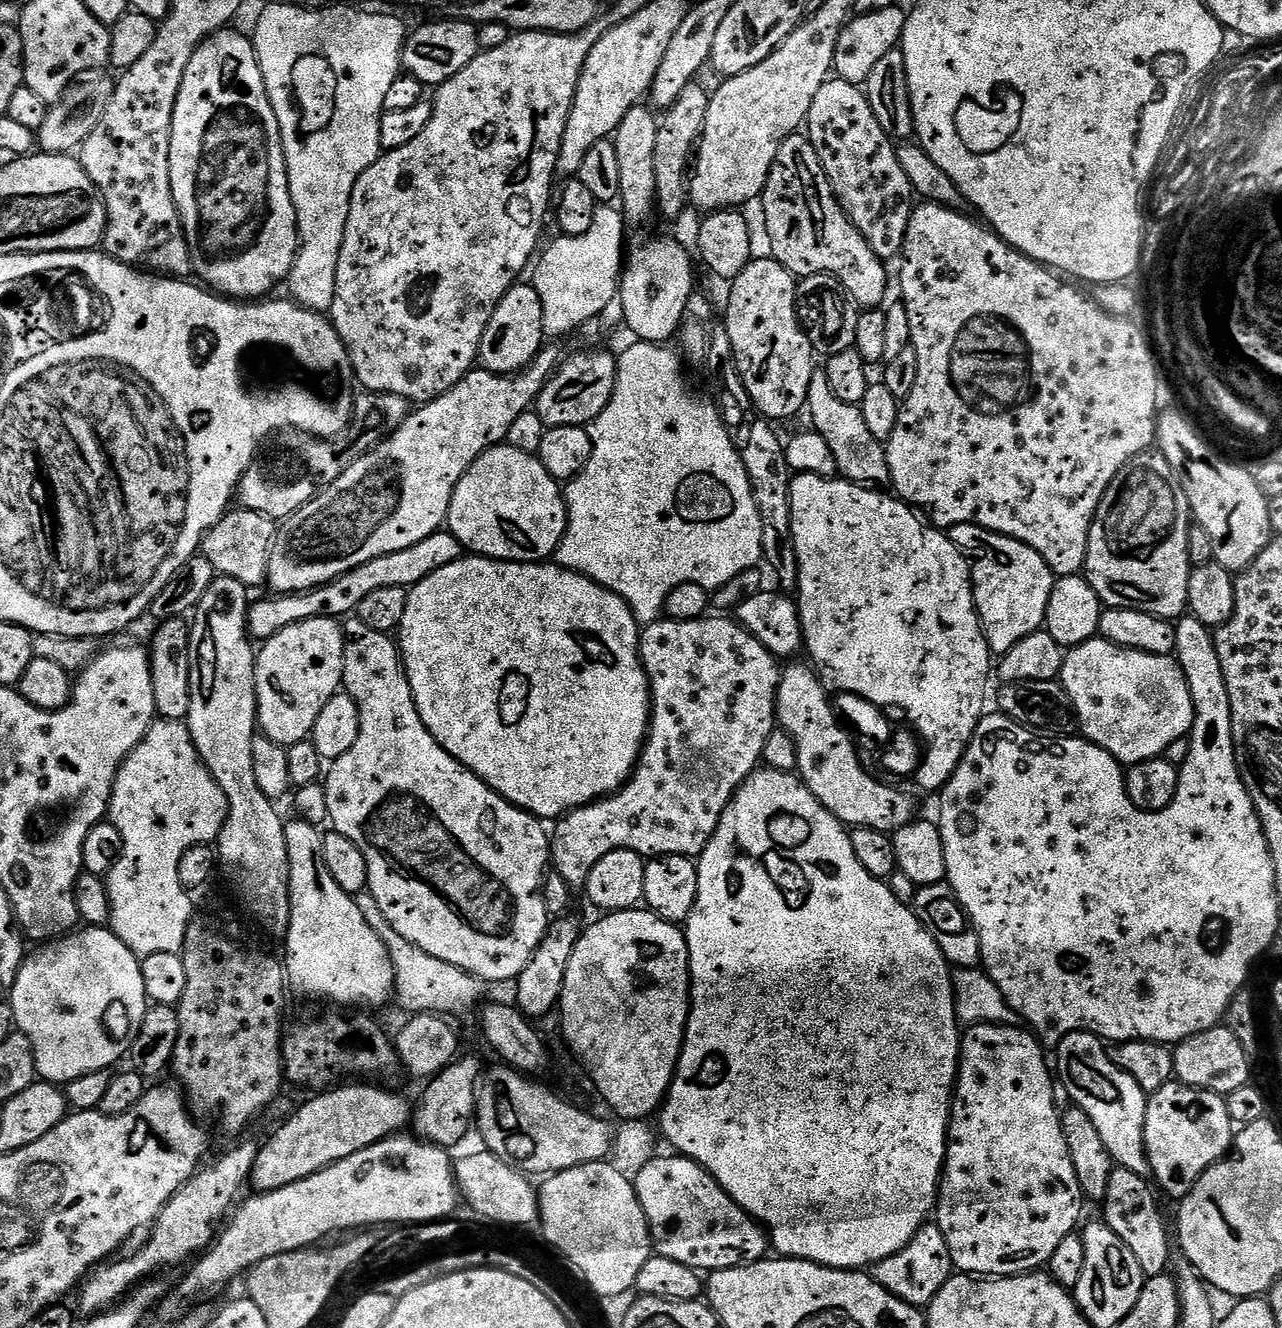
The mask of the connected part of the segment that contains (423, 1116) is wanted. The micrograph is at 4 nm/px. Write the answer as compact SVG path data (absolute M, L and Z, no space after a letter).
M463 1056L453 1060L427 1081L428 1089L421 1094L420 1101L414 1104L410 1116L411 1127L416 1127L414 1132L419 1139L439 1144L445 1150L452 1150L455 1144L462 1143L468 1128L470 1132L474 1124L474 1097L482 1079L482 1071L478 1057Z

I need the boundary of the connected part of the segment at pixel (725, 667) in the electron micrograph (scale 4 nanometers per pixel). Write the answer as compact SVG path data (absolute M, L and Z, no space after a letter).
M661 618L656 621L655 624L647 625L640 633L640 660L644 663L644 669L648 675L648 686L652 689L652 714L650 717L650 723L648 726L648 734L644 742L644 750L640 754L640 761L636 764L632 770L632 777L628 779L628 783L624 787L619 788L617 792L612 793L610 796L605 796L599 800L595 800L593 804L584 804L580 808L571 809L567 814L559 817L555 821L554 827L550 832L550 864L554 869L555 875L558 875L566 881L569 888L573 890L583 889L584 884L588 880L590 870L594 870L594 866L598 866L598 858L606 858L606 854L610 854L614 850L634 850L638 855L645 858L651 858L654 856L691 856L693 858L700 857L706 850L706 846L710 842L710 838L714 834L714 830L718 826L718 822L722 818L722 814L726 810L726 806L736 796L736 791L742 787L746 782L746 778L752 775L756 771L758 765L761 763L764 747L766 746L766 738L770 738L773 728L777 727L778 721L776 719L776 691L780 685L780 673L782 671L777 657L770 654L770 650L766 650L766 646L762 646L762 642L758 642L758 638L751 636L747 630L744 629L735 619L729 618L729 620L708 620L709 618L701 618L699 620L669 620L667 618Z

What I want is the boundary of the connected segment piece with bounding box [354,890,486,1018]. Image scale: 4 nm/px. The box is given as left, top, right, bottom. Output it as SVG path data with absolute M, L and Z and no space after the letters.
M367 890L357 892L354 899L358 910L362 910L362 918L366 918L370 926L374 926L374 930L380 935L390 954L390 962L394 962L394 982L396 983L394 1000L395 1003L400 1003L408 1014L435 1014L453 1018L452 1016L466 1015L472 1007L475 1009L481 1003L480 995L486 988L485 981L471 976L458 966L450 966L450 962L442 962L442 958L434 958L434 954L426 954L422 946L414 946L414 942L402 938L402 934L398 934L398 930L394 930L394 926L386 922L386 914L382 914L371 892Z

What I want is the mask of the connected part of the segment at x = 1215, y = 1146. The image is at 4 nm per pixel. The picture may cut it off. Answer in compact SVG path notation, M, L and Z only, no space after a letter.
M1173 1082L1166 1086L1162 1086L1162 1090L1158 1090L1157 1092L1153 1092L1149 1095L1148 1105L1146 1106L1146 1130L1144 1133L1146 1134L1146 1152L1148 1154L1148 1161L1152 1167L1151 1179L1155 1181L1158 1188L1158 1183L1160 1183L1161 1189L1159 1188L1159 1191L1161 1193L1164 1191L1166 1195L1173 1196L1173 1201L1176 1202L1179 1202L1183 1200L1184 1197L1188 1196L1190 1194L1190 1190L1194 1190L1194 1186L1198 1182L1198 1178L1202 1178L1202 1174L1205 1170L1210 1166L1220 1163L1220 1161L1225 1159L1225 1157L1227 1157L1234 1148L1234 1125L1230 1118L1230 1114L1226 1110L1225 1097L1219 1092L1208 1092L1204 1088L1187 1088L1185 1084L1179 1082Z

